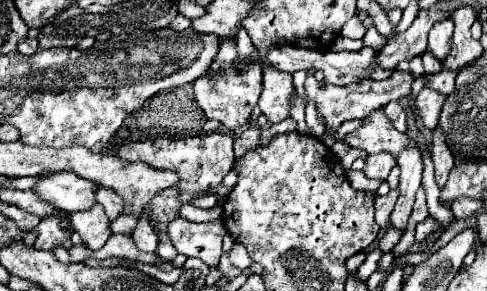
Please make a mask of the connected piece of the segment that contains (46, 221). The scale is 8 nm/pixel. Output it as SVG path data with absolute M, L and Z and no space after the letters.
M59 213L49 215L49 217L43 217L41 223L35 227L35 231L37 231L35 249L53 251L55 247L61 247L63 241L73 235L73 225L69 223L65 227L63 223L65 223L65 217L61 217Z

